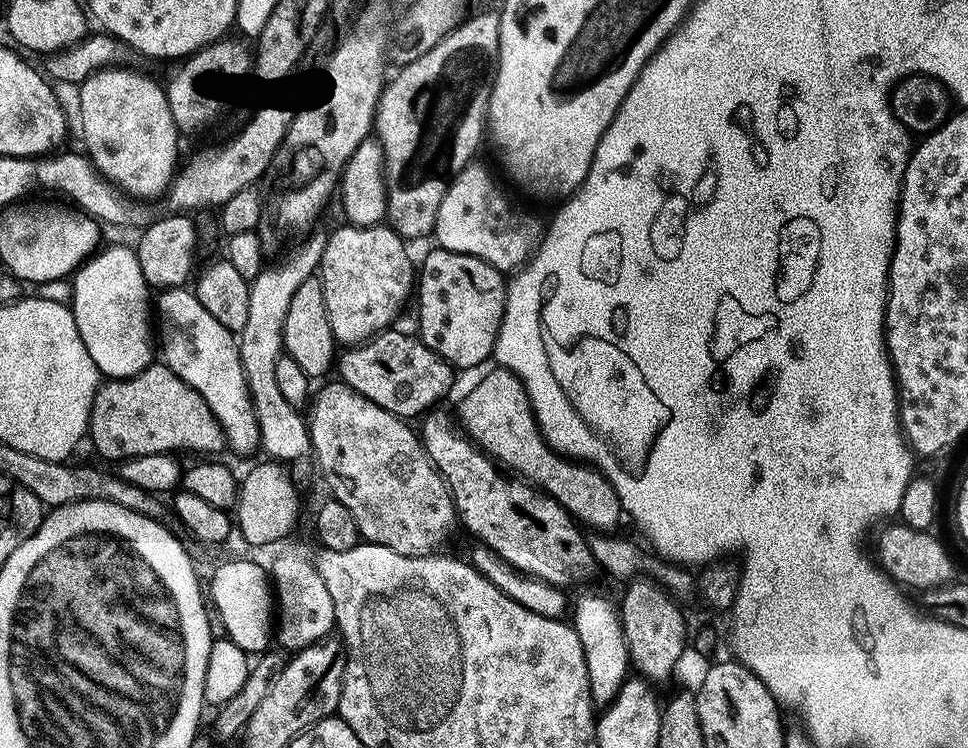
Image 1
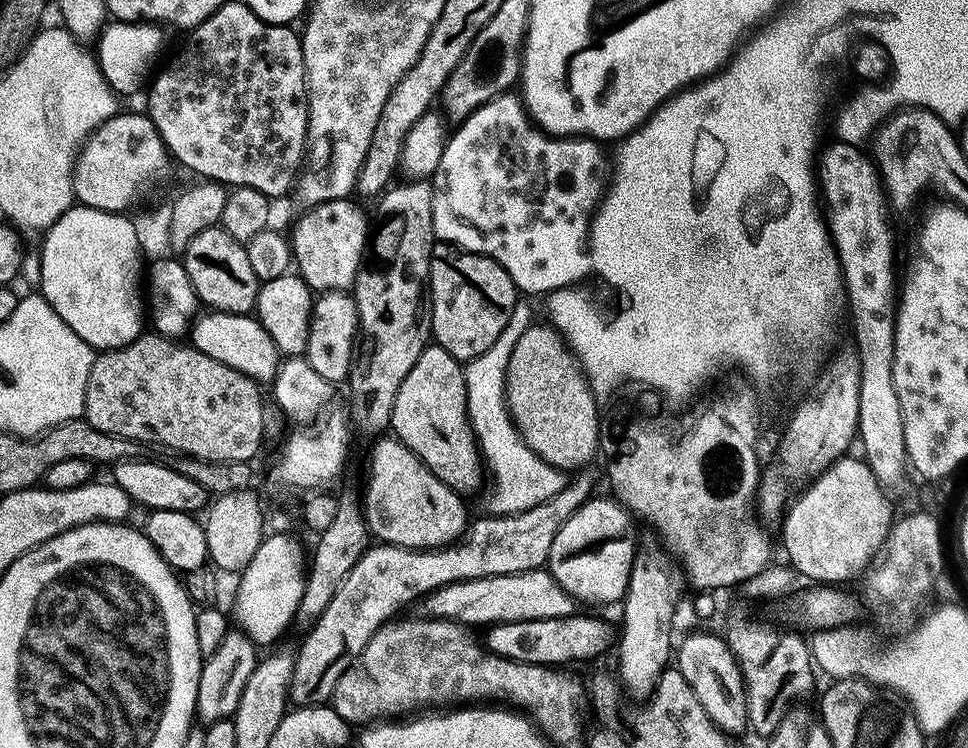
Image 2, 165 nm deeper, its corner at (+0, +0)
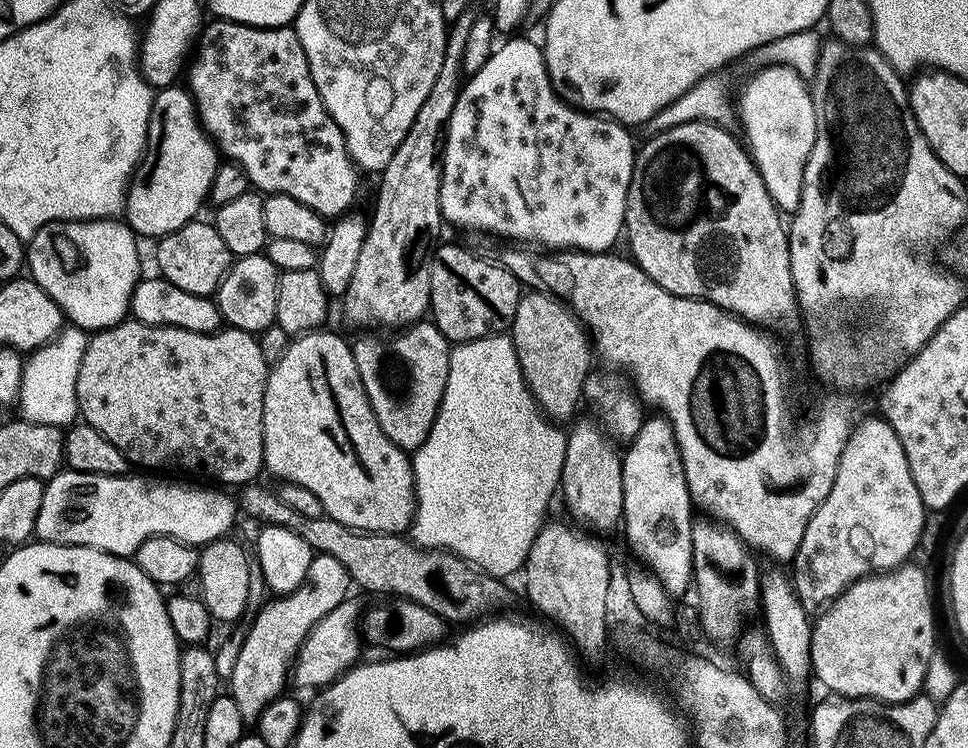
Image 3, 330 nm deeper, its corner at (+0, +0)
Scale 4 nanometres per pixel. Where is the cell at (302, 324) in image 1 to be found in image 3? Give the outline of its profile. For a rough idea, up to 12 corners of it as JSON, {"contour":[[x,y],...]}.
{"contour":[[266,254],[233,259],[214,293],[221,321],[273,327],[280,272]]}

